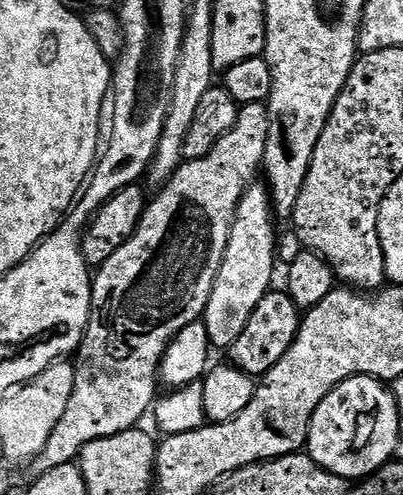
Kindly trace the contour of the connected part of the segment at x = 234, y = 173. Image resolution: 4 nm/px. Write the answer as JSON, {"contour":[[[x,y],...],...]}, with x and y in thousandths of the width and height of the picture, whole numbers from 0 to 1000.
{"contour":[[[613,208],[588,226],[588,242],[568,269],[551,277],[514,309],[514,317],[452,327],[437,349],[397,380],[390,396],[367,404],[355,438],[330,481],[305,493],[258,535],[238,541],[226,600],[226,632],[201,703],[186,719],[186,786],[176,810],[166,810],[166,834],[136,859],[136,875],[117,899],[77,929],[84,962],[136,947],[136,939],[166,939],[199,921],[201,909],[226,891],[275,883],[285,875],[328,871],[350,844],[372,836],[392,804],[395,752],[409,707],[464,657],[491,651],[509,634],[509,618],[524,600],[553,511],[573,471],[588,416],[610,378],[630,368],[628,354],[650,343],[663,301],[667,220],[658,208]]]}

